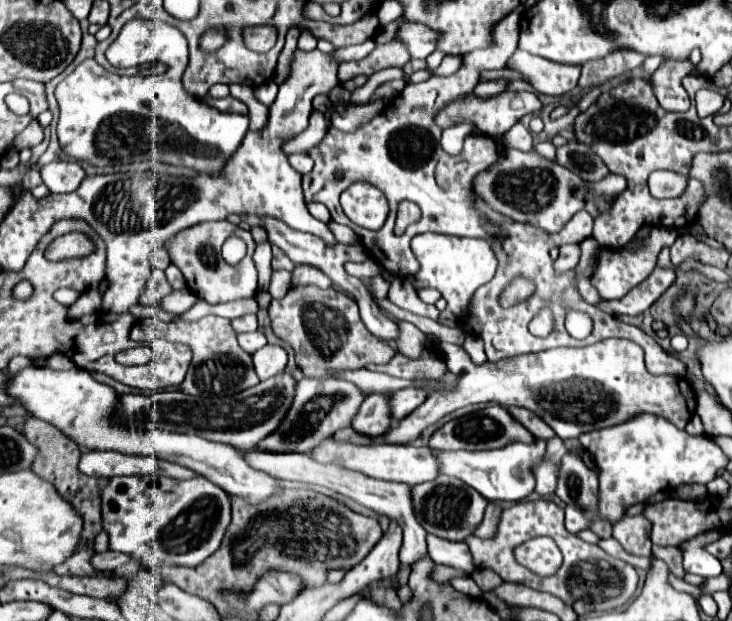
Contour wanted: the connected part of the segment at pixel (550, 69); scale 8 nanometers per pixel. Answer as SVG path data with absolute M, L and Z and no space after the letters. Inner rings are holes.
M517 50L505 64L507 70L515 70L521 74L521 80L531 84L535 92L561 96L575 90L579 80L579 66L563 66L551 60L543 60L531 54Z

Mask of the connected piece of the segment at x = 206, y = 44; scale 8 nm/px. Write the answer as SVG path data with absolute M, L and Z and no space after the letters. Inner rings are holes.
M211 28L201 36L201 50L207 52L207 54L217 52L225 42L227 42L227 30Z

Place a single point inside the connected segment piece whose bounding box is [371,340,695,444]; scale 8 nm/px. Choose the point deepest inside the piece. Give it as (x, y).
(575, 390)

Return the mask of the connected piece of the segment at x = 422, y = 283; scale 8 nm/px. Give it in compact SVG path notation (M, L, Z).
M425 232L411 240L411 250L415 252L421 270L413 278L413 286L417 288L437 288L441 296L447 300L447 308L441 312L441 320L457 320L465 314L467 302L471 298L471 292L475 292L479 286L489 282L495 274L495 254L488 242L449 234L435 234Z

